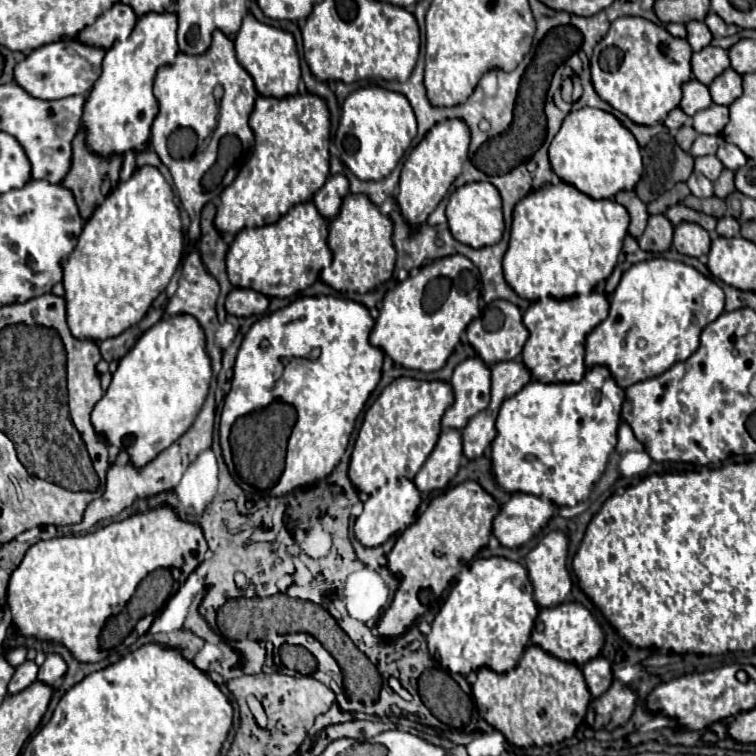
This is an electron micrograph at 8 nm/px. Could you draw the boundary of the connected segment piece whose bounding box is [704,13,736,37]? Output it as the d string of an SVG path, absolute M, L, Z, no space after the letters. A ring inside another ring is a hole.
M708 13L708 17L704 19L704 23L708 25L708 29L712 31L714 37L728 37L728 35L736 33L736 27L734 25L726 25L716 13Z

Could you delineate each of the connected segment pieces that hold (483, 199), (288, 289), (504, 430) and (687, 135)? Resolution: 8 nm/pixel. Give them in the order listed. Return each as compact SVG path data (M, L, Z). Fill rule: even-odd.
M468 183L458 187L446 205L446 217L448 217L448 227L454 239L460 243L472 247L472 249L482 249L498 243L504 233L504 217L502 217L502 199L498 195L498 189L492 183Z
M314 203L292 207L280 221L266 227L242 229L228 249L226 265L234 287L252 287L266 297L286 299L304 291L318 281L320 271L332 261L332 251L326 243L328 223L316 211Z
M592 367L580 383L538 383L530 381L514 397L506 399L496 419L496 439L492 441L492 475L502 491L528 493L550 499L558 507L572 507L586 501L592 487L600 481L608 457L616 445L616 429L620 423L620 407L624 391L614 383L606 367Z
M686 123L678 133L676 133L676 143L688 153L690 151L690 147L692 147L692 143L694 143L694 139L696 139L696 131L694 131L694 127L692 127L692 123Z

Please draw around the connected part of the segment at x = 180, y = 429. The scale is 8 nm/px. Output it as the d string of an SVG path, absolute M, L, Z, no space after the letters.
M164 317L120 359L110 387L92 409L92 425L108 447L124 449L134 467L150 463L194 423L212 379L204 345L204 331L194 317Z

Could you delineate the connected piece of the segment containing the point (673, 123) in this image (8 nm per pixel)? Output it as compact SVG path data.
M674 109L674 111L670 111L670 115L664 119L664 125L666 125L668 129L678 129L678 127L682 127L686 121L688 121L688 117L682 113L682 109Z

